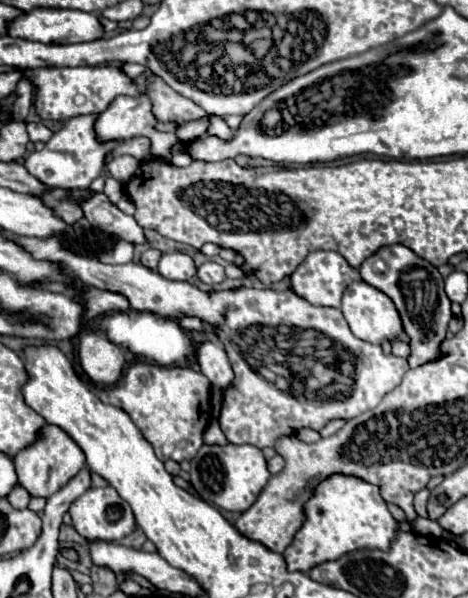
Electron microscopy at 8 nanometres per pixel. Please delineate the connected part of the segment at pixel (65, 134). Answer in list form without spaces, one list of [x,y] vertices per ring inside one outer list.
[[[79,115],[79,117],[69,119],[57,133],[53,133],[51,141],[45,143],[43,151],[31,153],[25,159],[25,167],[29,169],[29,173],[35,175],[39,181],[43,181],[49,187],[87,189],[91,185],[91,181],[103,173],[105,153],[117,145],[115,141],[99,143],[95,139],[93,121],[95,121],[95,115]]]

